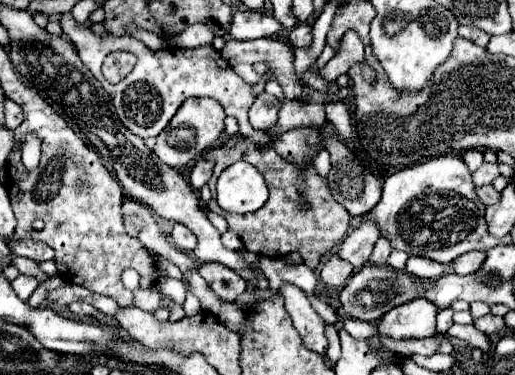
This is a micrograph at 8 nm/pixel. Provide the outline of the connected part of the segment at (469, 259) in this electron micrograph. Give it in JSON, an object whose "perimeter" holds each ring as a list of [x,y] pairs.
{"perimeter":[[[470,251],[470,253],[464,253],[460,257],[456,257],[452,261],[452,269],[454,273],[458,275],[468,275],[476,269],[480,269],[480,263],[486,259],[486,253],[484,251]]]}

